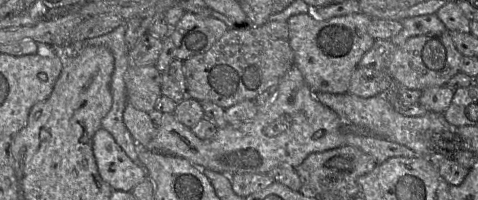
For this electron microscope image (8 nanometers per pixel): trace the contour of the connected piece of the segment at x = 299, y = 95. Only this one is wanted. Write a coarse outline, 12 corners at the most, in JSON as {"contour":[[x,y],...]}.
{"contour":[[296,65],[266,110],[198,138],[164,114],[152,150],[228,176],[354,146],[418,157],[346,122]]}

